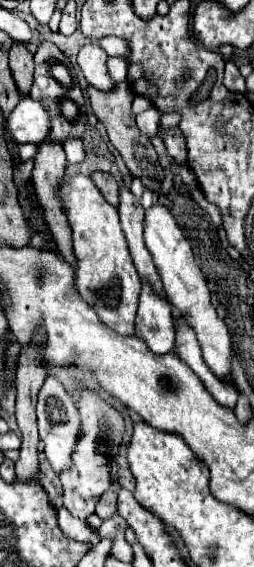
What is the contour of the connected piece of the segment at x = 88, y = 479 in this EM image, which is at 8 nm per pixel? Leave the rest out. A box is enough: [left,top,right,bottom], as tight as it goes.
[61,393,125,521]

